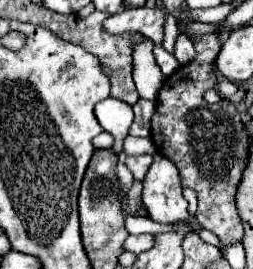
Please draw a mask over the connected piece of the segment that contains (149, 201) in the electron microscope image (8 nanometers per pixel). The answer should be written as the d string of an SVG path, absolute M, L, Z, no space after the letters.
M156 153L144 177L144 207L148 217L158 223L178 223L190 219L188 201L182 197L182 185L178 169L164 155Z

